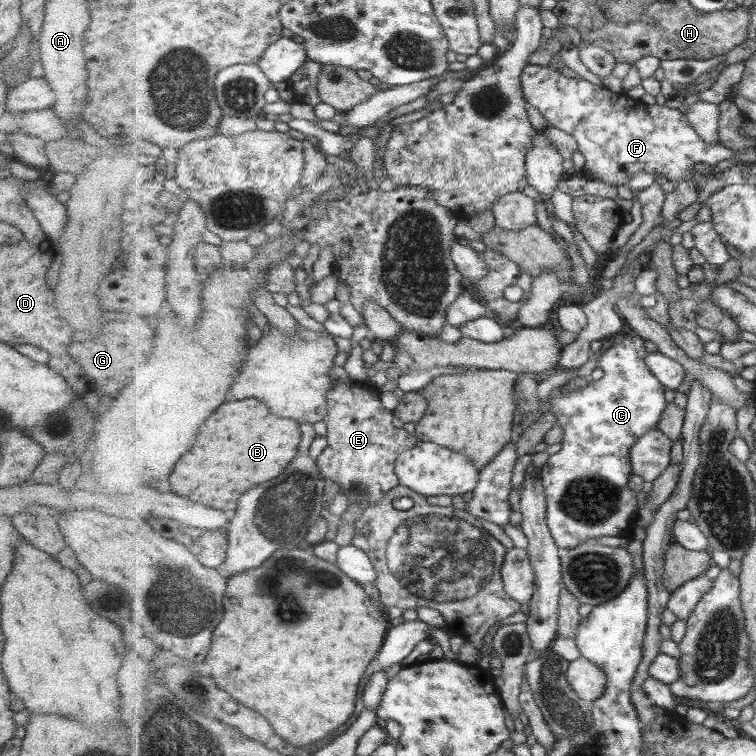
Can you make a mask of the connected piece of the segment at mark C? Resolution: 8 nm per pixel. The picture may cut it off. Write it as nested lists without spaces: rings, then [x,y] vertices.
[[[639,335],[618,338],[618,341],[615,342],[610,349],[607,349],[600,357],[599,367],[604,371],[603,377],[596,381],[590,380],[585,387],[566,393],[566,395],[561,393],[560,388],[556,388],[551,392],[551,411],[557,416],[558,423],[565,429],[565,438],[561,443],[561,449],[554,455],[549,456],[547,462],[543,465],[542,475],[548,500],[548,525],[550,526],[554,539],[563,551],[566,549],[577,548],[577,546],[581,546],[583,543],[592,542],[592,540],[601,538],[601,536],[620,536],[628,538],[632,534],[633,527],[637,525],[636,514],[638,514],[638,506],[640,506],[640,504],[638,493],[630,487],[630,480],[634,475],[630,450],[647,431],[658,428],[658,424],[662,421],[663,413],[666,412],[668,405],[667,400],[665,400],[666,386],[655,374],[653,374],[653,372],[651,372],[649,366],[647,366],[647,355],[649,353],[650,352],[645,350],[645,339],[641,338]]]

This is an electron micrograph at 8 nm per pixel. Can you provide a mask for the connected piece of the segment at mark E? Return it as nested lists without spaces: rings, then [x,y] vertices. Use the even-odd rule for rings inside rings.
[[[346,381],[343,384],[335,385],[327,395],[328,398],[328,415],[324,418],[324,422],[327,426],[327,443],[328,445],[322,450],[322,453],[317,458],[318,468],[320,469],[320,474],[325,479],[332,480],[335,484],[338,484],[339,491],[342,492],[346,498],[348,499],[348,504],[351,506],[357,506],[357,504],[362,504],[362,508],[367,509],[370,506],[375,506],[379,504],[383,500],[383,497],[386,496],[390,490],[393,490],[396,486],[400,485],[400,478],[396,470],[396,462],[401,454],[406,452],[407,450],[411,450],[414,446],[417,446],[417,443],[420,440],[417,438],[415,432],[407,432],[407,430],[403,429],[403,427],[398,423],[397,416],[395,411],[387,410],[385,406],[383,406],[383,402],[381,402],[381,391],[379,388],[374,386],[372,383],[366,382],[362,385],[355,384],[353,381]]]

